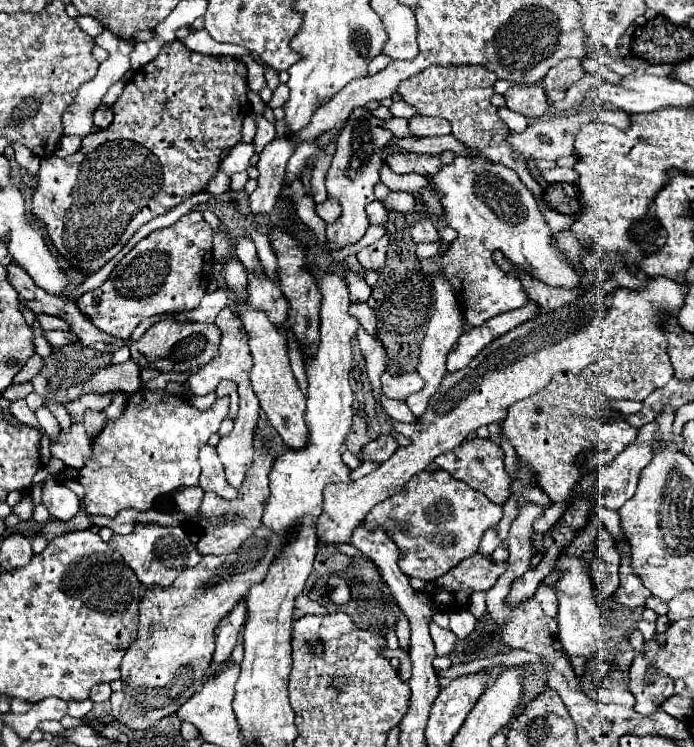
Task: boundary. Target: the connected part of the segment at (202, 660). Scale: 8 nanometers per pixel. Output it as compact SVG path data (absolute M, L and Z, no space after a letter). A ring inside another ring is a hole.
M260 525L240 547L238 553L230 553L226 557L214 557L206 555L202 561L182 571L174 583L168 587L150 589L144 593L140 601L140 625L138 625L138 637L128 647L120 671L122 671L122 683L126 685L124 691L116 691L110 697L112 703L112 715L130 729L148 729L158 719L176 713L198 689L202 687L204 675L208 673L212 653L214 653L214 629L218 623L234 609L234 605L242 599L246 599L250 585L264 581L268 567L272 565L276 553L288 543L288 537L282 537L282 533L274 533L272 529Z

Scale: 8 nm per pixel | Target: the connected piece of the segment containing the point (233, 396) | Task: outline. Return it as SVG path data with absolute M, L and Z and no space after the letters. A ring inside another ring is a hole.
M222 381L216 389L218 397L228 397L230 399L230 419L236 419L238 413L238 393L236 393L236 385L232 381Z

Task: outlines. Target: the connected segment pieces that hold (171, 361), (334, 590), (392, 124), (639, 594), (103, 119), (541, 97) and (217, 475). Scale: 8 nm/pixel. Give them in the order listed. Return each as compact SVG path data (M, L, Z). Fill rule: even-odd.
M162 319L156 325L152 325L140 339L130 343L130 357L140 363L140 367L154 367L162 373L182 373L194 367L204 367L212 361L214 353L218 353L218 341L220 341L220 329L214 323L194 323L186 321L180 323L176 319Z
M332 576L327 582L330 599L337 605L345 605L350 600L350 589L346 580L340 576Z
M392 117L386 121L386 129L392 131L394 137L410 137L410 131L408 131L408 121L406 119L398 119L398 117Z
M624 557L620 563L620 587L614 591L612 599L626 607L626 609L636 609L636 607L644 607L648 589L642 585L642 581L638 581L638 577L634 577L634 571L630 569L630 557Z
M102 105L98 109L98 113L94 113L94 121L96 121L98 129L106 129L112 123L112 119L114 119L114 111L108 105Z
M532 85L532 87L512 87L504 93L506 105L508 109L526 115L528 119L538 119L544 117L548 113L548 99L546 93L540 85Z
M206 445L200 451L200 465L202 465L202 475L200 475L200 487L204 491L214 491L224 499L235 499L238 495L236 489L230 489L230 485L226 485L226 477L222 473L222 463L218 461L216 455L216 447Z

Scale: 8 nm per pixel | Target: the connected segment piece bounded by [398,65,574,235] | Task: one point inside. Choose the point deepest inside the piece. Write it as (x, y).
(460, 93)

